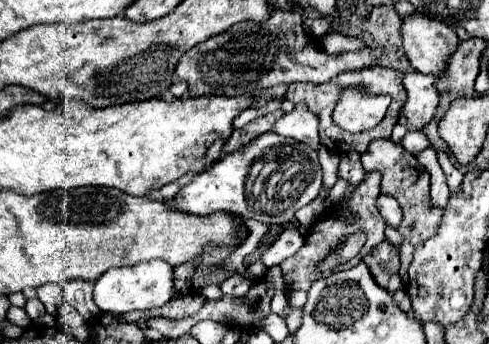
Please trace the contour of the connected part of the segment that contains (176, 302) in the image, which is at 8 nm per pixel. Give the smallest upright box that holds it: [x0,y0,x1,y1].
[148,295,206,319]

